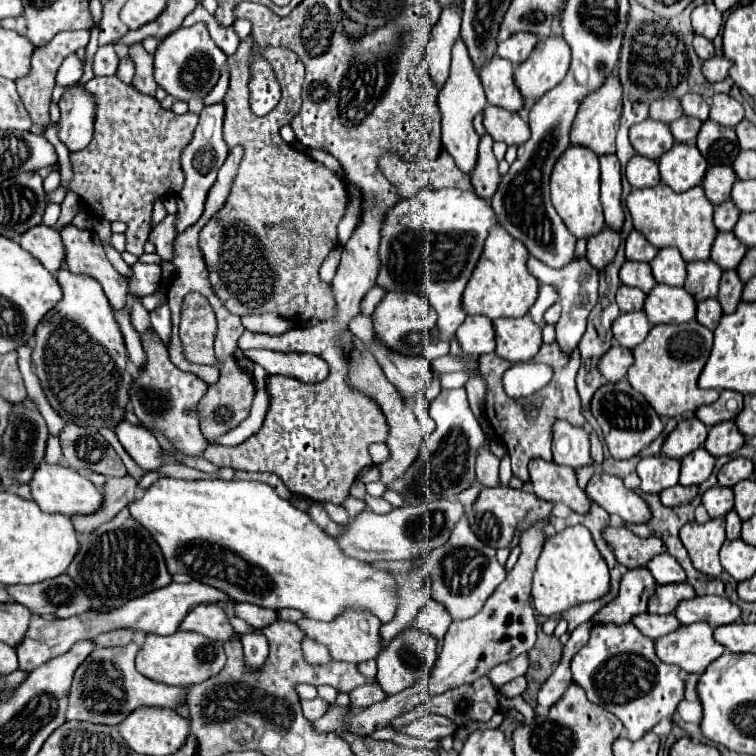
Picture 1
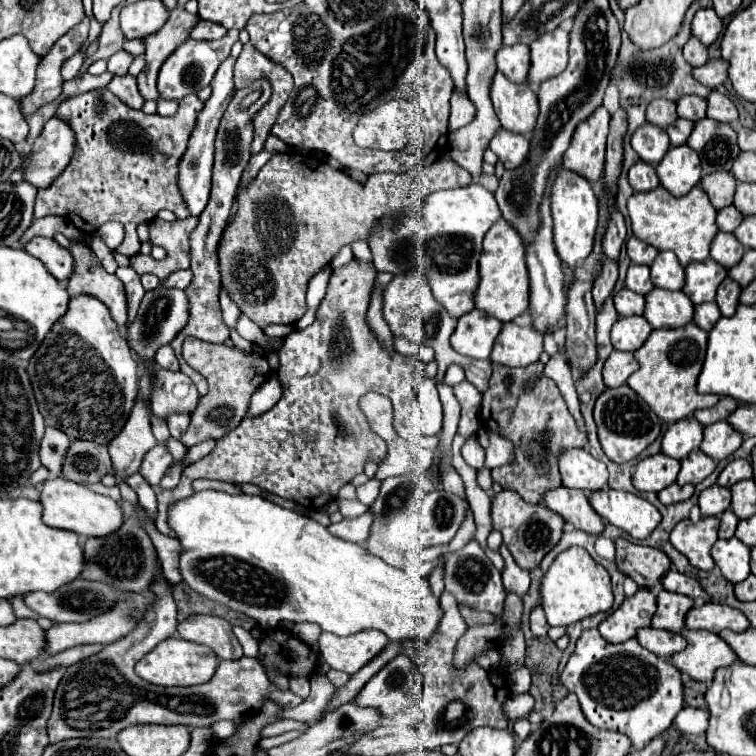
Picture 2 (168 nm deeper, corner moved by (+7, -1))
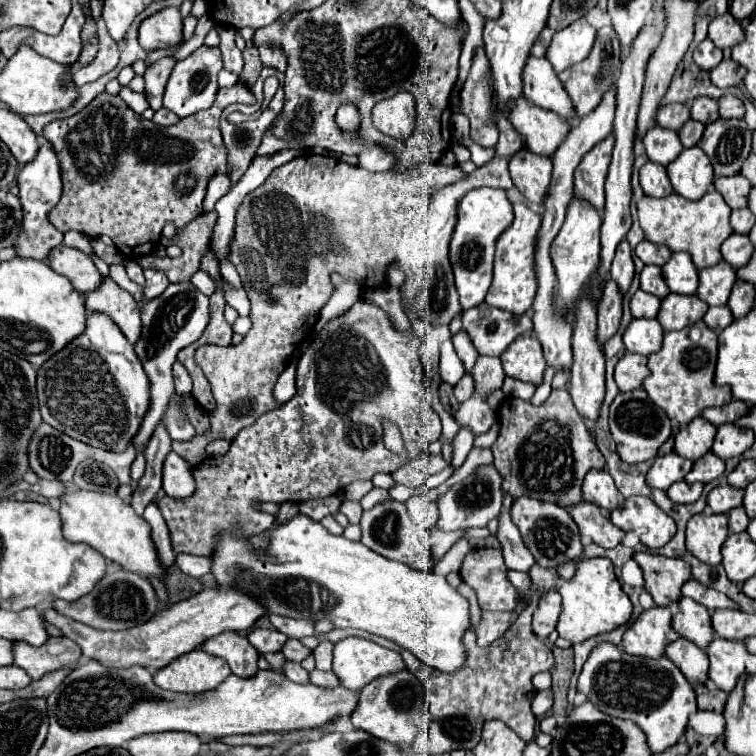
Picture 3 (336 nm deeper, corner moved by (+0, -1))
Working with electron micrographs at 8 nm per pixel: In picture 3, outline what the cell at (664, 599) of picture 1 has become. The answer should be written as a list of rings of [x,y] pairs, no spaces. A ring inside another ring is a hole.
[[[689,597],[679,599],[677,607],[679,607],[679,611],[671,621],[673,629],[681,637],[693,641],[697,647],[707,649],[707,643],[711,643],[711,639],[715,637],[715,631],[711,627],[711,615],[709,615],[707,607],[703,607],[701,603],[697,603]]]

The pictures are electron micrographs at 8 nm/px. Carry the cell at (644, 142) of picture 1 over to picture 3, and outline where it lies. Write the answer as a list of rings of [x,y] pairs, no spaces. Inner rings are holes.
[[[659,125],[651,127],[643,135],[641,143],[645,145],[645,153],[647,153],[649,161],[659,163],[659,165],[669,165],[683,151],[683,145],[679,141],[677,131],[663,129]]]

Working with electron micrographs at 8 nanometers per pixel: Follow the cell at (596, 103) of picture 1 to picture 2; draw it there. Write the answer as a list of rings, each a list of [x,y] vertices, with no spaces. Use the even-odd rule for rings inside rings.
[[[598,107],[580,123],[580,127],[576,127],[572,143],[564,153],[564,169],[582,175],[590,183],[598,183],[602,179],[608,121],[610,113],[604,107]]]

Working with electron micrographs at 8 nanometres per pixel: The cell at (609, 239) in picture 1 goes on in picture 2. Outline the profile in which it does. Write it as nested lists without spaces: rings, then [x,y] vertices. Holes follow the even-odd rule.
[[[604,259],[604,269],[602,269],[602,273],[596,277],[594,289],[592,289],[596,307],[602,307],[602,303],[610,297],[614,285],[616,285],[616,279],[618,279],[618,265],[616,265],[612,259]]]

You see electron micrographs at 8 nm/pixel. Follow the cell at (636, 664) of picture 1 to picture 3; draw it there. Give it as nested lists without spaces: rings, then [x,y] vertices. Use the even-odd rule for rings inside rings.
[[[611,641],[599,643],[589,653],[577,679],[577,691],[605,715],[637,723],[653,753],[661,753],[675,745],[675,741],[685,733],[689,715],[697,711],[695,691],[673,661],[667,657],[647,659],[629,655]]]

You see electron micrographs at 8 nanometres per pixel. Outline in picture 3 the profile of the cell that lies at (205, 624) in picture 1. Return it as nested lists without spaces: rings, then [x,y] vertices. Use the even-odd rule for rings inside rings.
[[[223,631],[215,637],[209,637],[203,645],[203,651],[223,657],[231,671],[239,677],[251,677],[257,673],[257,657],[259,653],[255,651],[255,647],[251,647],[251,643],[235,633],[235,631]]]

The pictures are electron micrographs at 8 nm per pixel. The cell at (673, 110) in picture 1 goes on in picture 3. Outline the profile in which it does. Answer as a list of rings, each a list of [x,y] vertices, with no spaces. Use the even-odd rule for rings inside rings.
[[[671,103],[671,105],[663,105],[657,111],[657,125],[665,127],[665,129],[675,129],[679,131],[679,127],[683,127],[683,123],[689,119],[689,107],[683,103]]]

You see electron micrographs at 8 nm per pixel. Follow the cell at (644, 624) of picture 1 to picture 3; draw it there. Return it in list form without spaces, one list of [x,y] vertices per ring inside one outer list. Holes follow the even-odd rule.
[[[679,637],[677,641],[669,643],[665,647],[665,655],[681,669],[681,673],[687,679],[697,679],[701,683],[707,683],[707,667],[709,659],[703,649],[699,649],[695,643]]]

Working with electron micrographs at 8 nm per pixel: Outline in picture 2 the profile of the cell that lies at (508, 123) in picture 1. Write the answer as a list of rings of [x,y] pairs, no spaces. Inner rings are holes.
[[[500,129],[490,141],[490,149],[498,155],[498,159],[504,163],[506,169],[516,169],[528,159],[530,139],[510,133],[506,129]]]

